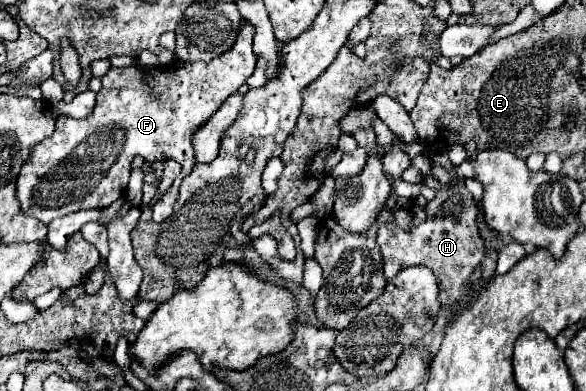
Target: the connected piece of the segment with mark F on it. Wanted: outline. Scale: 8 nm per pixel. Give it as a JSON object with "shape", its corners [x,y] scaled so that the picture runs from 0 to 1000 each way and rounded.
{"shape":[[[416,54],[399,120],[386,130],[386,141],[375,141],[358,161],[311,161],[307,151],[300,151],[290,166],[270,166],[256,176],[235,161],[212,176],[191,171],[174,197],[174,228],[167,238],[157,294],[147,304],[99,299],[89,350],[61,371],[55,402],[41,417],[27,468],[27,504],[38,519],[38,540],[65,555],[72,570],[82,575],[89,560],[109,555],[137,535],[177,535],[215,494],[222,422],[232,396],[253,402],[256,417],[270,407],[300,407],[311,422],[311,453],[317,453],[331,427],[331,381],[324,350],[338,335],[345,315],[358,304],[358,294],[375,274],[375,263],[382,263],[389,243],[406,233],[406,223],[413,223],[420,202],[433,187],[437,141],[430,130],[430,95],[433,69]]]}

